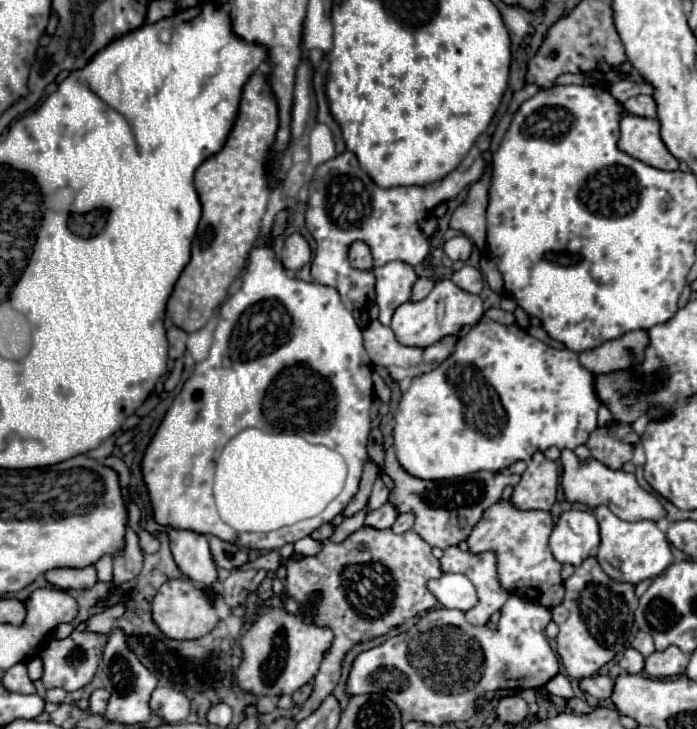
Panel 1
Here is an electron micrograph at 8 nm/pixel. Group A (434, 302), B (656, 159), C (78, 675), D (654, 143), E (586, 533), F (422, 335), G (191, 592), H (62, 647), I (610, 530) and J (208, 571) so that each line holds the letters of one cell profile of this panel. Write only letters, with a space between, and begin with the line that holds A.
A F
B D
C H
E
G
I
J

